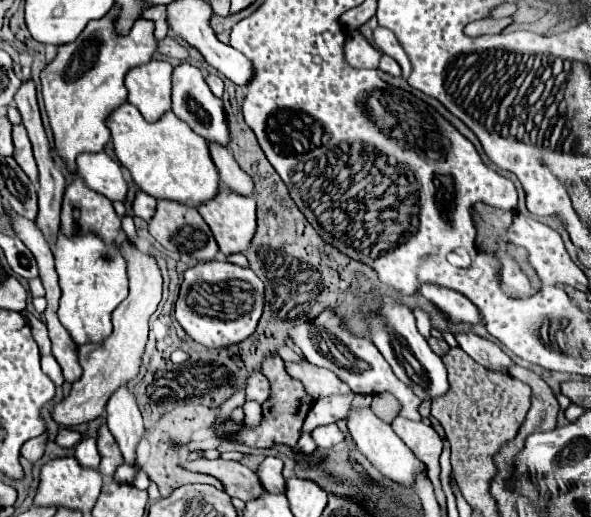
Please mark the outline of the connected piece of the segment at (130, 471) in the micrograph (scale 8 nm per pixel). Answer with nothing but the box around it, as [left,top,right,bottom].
[105,387,145,483]

